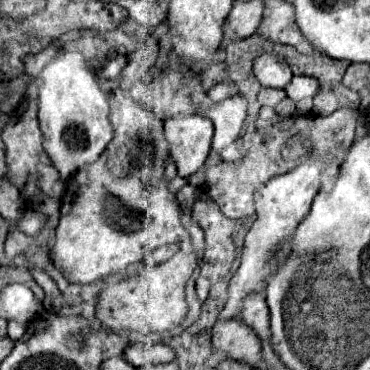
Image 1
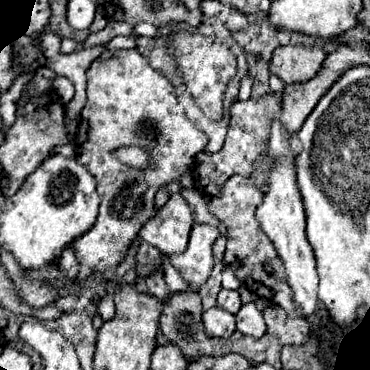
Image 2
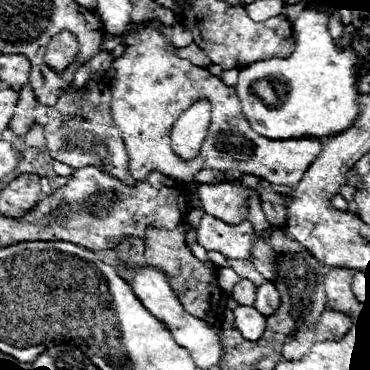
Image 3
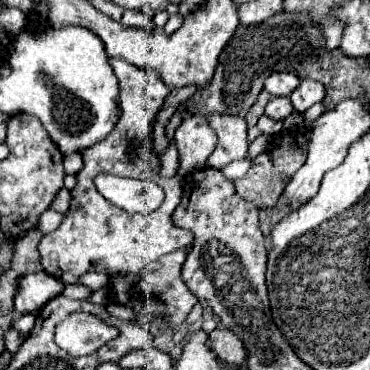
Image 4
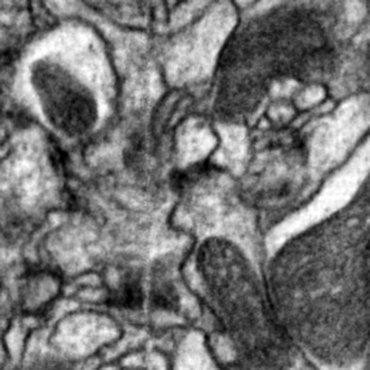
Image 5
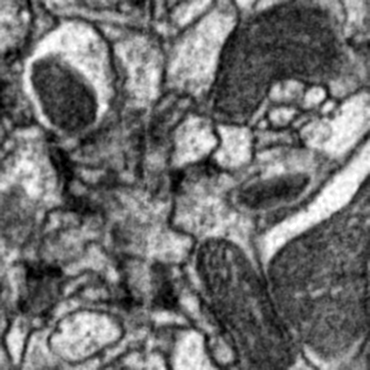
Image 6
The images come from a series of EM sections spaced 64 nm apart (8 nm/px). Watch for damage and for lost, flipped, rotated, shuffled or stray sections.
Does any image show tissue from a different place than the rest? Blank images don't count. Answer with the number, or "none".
none

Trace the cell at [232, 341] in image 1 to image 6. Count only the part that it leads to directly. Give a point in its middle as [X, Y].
[223, 354]

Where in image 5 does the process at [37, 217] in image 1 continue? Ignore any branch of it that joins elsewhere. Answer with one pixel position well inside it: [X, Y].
[59, 217]

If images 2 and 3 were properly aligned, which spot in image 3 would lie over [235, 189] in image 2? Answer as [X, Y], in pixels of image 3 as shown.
[157, 228]

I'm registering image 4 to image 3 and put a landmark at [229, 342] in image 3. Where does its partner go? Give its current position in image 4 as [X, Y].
[329, 108]

